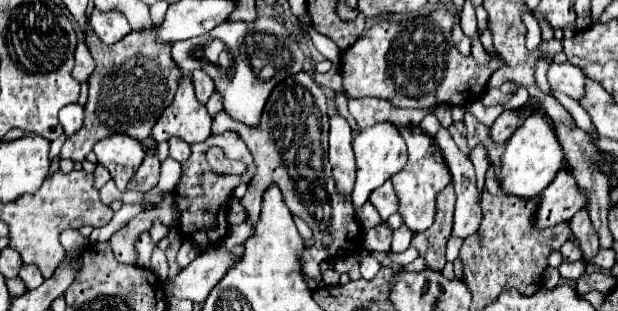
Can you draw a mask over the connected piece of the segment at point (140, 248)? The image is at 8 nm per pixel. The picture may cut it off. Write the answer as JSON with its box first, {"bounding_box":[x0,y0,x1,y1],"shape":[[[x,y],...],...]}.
{"bounding_box":[135,233,153,269],"shape":[[[149,233],[139,235],[139,239],[137,239],[137,243],[135,243],[135,249],[137,249],[137,255],[139,255],[137,265],[147,269],[147,267],[149,267],[149,257],[151,257],[151,251],[153,251],[153,243],[151,243]]]}

